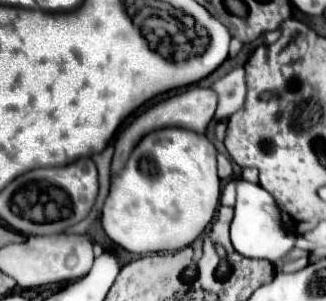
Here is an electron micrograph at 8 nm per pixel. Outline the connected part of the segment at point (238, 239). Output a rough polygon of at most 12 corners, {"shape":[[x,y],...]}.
{"shape":[[237,182],[231,242],[247,258],[293,248],[273,196]]}

